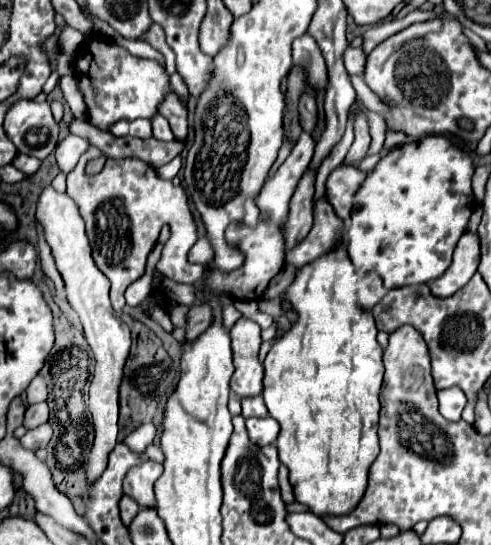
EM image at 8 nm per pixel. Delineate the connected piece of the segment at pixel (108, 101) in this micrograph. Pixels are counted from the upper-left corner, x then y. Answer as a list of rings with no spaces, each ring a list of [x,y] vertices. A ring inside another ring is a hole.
[[[93,32],[93,36],[83,42],[75,56],[73,70],[87,104],[89,124],[99,130],[109,130],[119,120],[131,122],[137,118],[151,118],[157,112],[157,104],[169,92],[169,76],[159,62],[133,56],[113,40],[107,42],[99,32]]]

